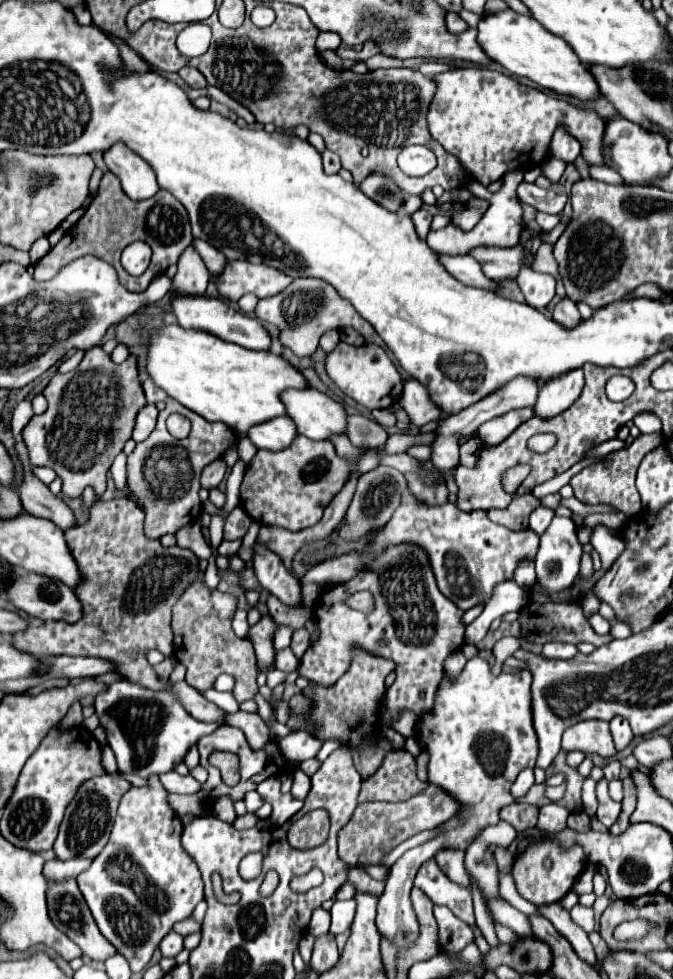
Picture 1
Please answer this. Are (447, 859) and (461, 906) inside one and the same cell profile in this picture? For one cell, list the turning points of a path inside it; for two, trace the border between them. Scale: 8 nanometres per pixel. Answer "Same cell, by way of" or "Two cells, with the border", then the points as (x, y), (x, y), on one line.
Two cells, with the border (435, 859), (435, 861), (438, 863), (439, 869), (442, 870), (442, 872), (452, 882), (455, 882), (458, 886), (470, 888)

